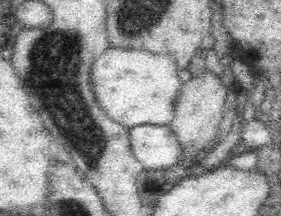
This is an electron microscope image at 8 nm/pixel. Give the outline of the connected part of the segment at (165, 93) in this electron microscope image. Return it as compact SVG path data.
M110 46L93 64L93 91L108 116L124 126L169 125L174 118L175 104L183 85L176 62L175 54L154 54L140 48Z

